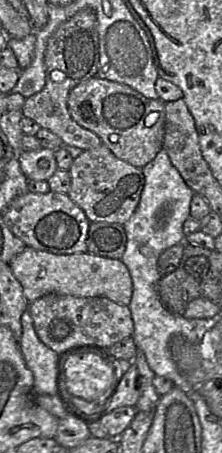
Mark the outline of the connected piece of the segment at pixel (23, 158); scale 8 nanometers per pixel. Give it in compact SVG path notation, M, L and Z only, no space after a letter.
M50 149L21 152L18 156L21 171L28 180L47 181L58 170L54 153Z

